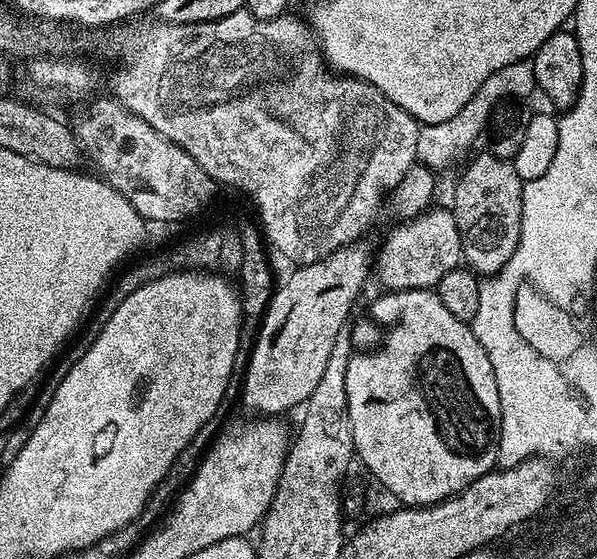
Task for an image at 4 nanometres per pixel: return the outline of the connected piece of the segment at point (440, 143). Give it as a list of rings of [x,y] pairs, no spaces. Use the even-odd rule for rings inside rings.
[[[531,60],[516,61],[512,65],[502,67],[493,75],[483,81],[478,91],[470,97],[462,110],[458,111],[451,119],[443,120],[438,124],[423,124],[418,135],[418,147],[416,148],[417,162],[426,165],[434,171],[441,171],[450,166],[458,153],[466,150],[479,136],[487,130],[488,121],[493,110],[504,100],[520,101],[522,97],[535,94],[537,85]]]

